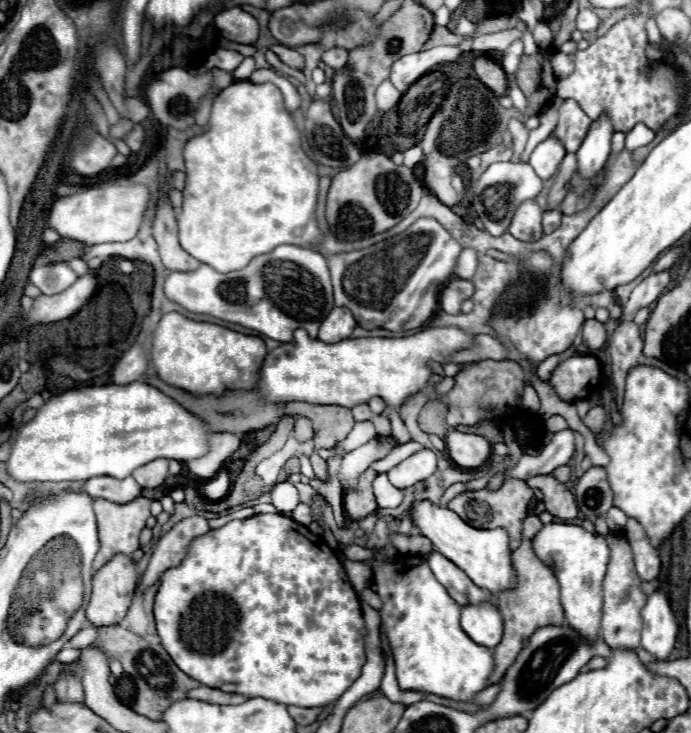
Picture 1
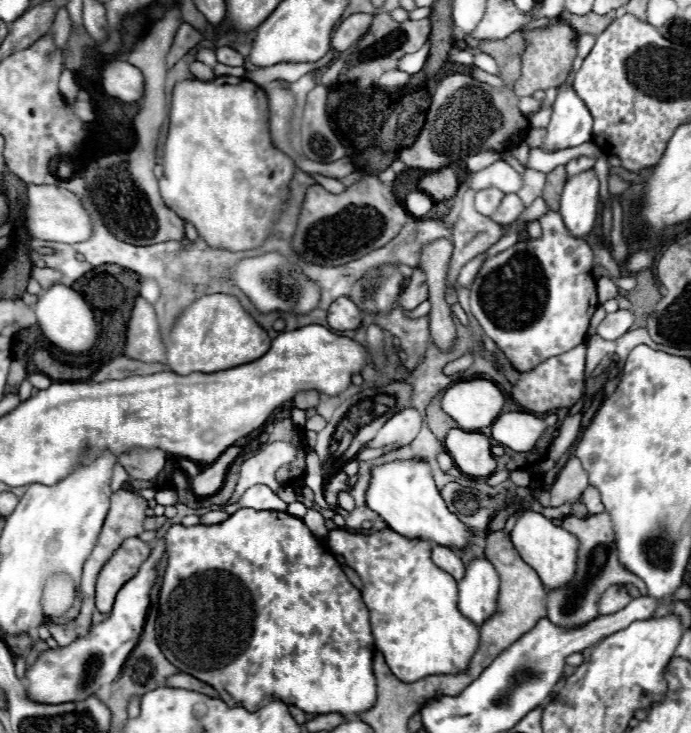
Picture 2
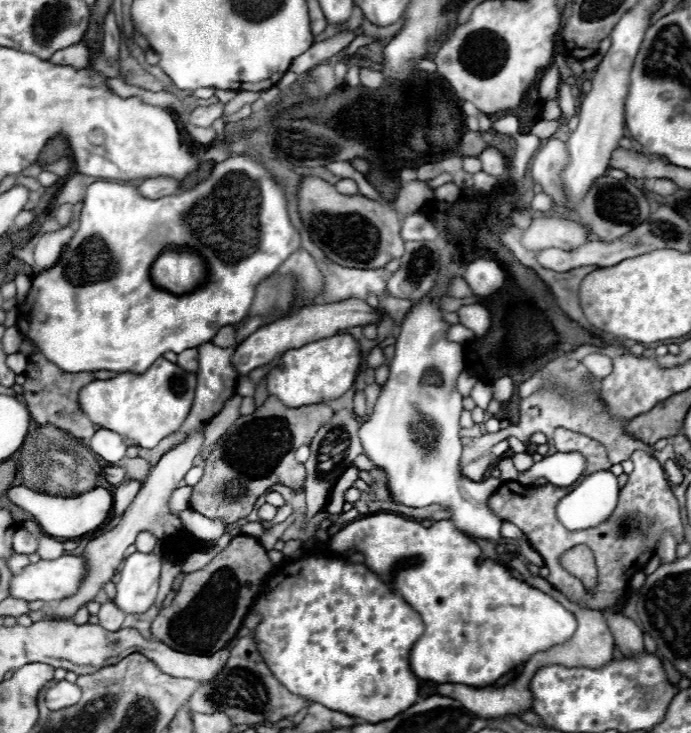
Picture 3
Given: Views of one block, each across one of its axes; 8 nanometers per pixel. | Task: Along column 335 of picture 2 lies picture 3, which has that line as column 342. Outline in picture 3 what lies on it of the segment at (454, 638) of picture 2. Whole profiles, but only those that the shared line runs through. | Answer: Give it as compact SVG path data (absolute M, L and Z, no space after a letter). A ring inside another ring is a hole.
M376 514L356 520L330 540L338 554L354 548L366 556L366 564L380 574L402 598L420 612L426 630L412 646L410 668L418 678L432 682L464 682L466 686L490 686L510 670L526 664L532 654L568 642L576 630L576 618L548 594L516 580L510 570L482 558L480 546L456 530L452 520L434 522L430 528L398 514Z

